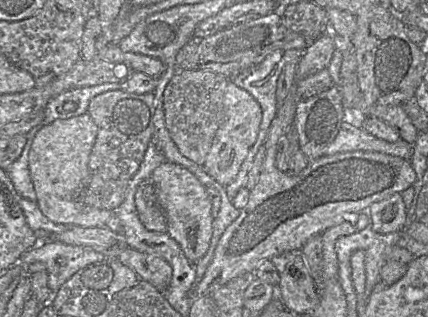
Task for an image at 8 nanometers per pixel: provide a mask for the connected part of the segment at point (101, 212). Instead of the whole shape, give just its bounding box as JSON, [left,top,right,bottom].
[29,113,113,227]

